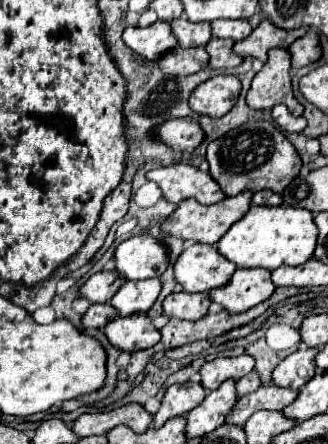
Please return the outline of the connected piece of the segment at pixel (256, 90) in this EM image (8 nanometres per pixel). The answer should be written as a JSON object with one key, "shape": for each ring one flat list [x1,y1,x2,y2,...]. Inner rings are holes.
{"shape":[[284,48,270,50,268,62,252,80,246,102,250,108,256,108,256,110,272,108,276,104,286,104,294,116,304,114,304,106,294,98,294,92,292,92,288,50]]}

